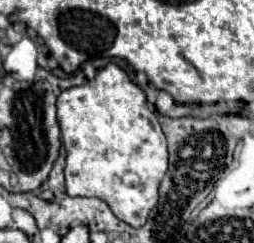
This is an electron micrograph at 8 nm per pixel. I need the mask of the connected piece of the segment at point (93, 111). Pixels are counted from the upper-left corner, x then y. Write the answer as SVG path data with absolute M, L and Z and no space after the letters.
M108 63L92 81L62 91L56 107L62 143L68 153L64 169L66 193L70 197L98 197L110 205L112 213L120 221L132 227L142 227L148 219L148 213L158 201L158 185L168 169L166 135L160 127L156 111L148 107L146 93L136 83L132 83L130 77L116 63Z

